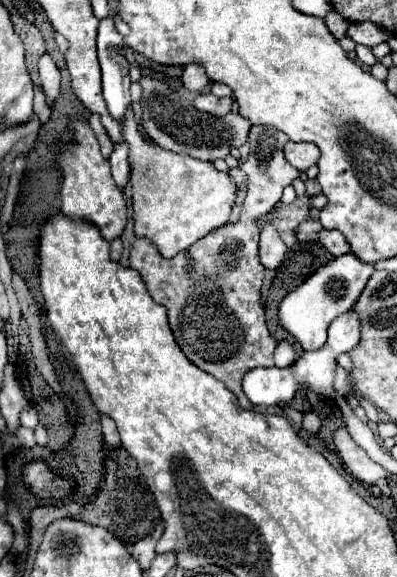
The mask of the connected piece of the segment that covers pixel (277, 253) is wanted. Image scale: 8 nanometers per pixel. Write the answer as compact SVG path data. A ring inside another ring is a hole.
M267 222L261 230L261 242L259 242L261 264L269 270L277 270L285 258L285 252L287 252L287 248L285 248L283 240L279 238L279 232L275 230L273 224Z

